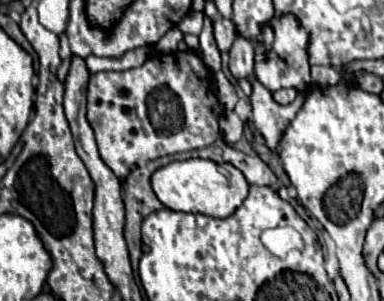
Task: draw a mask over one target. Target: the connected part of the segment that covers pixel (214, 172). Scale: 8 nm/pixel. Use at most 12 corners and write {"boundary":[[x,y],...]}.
{"boundary":[[190,158],[152,174],[176,212],[228,218],[248,196],[232,164]]}

